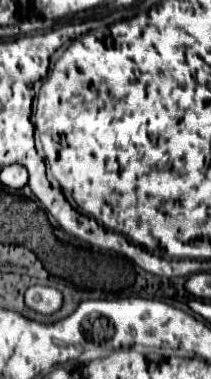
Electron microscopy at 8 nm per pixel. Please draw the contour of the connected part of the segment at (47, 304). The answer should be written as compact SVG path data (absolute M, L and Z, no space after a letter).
M34 285L26 291L24 301L26 301L26 307L32 311L42 315L52 315L62 307L62 293L52 287Z

